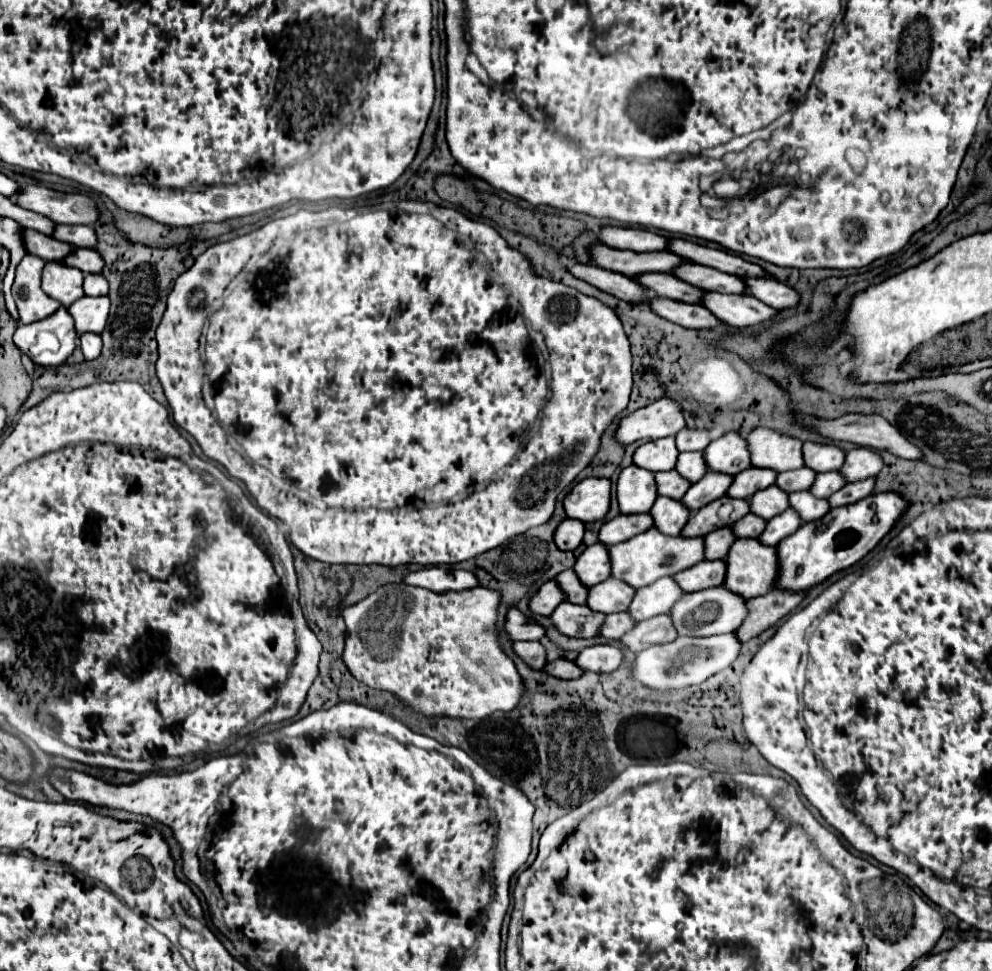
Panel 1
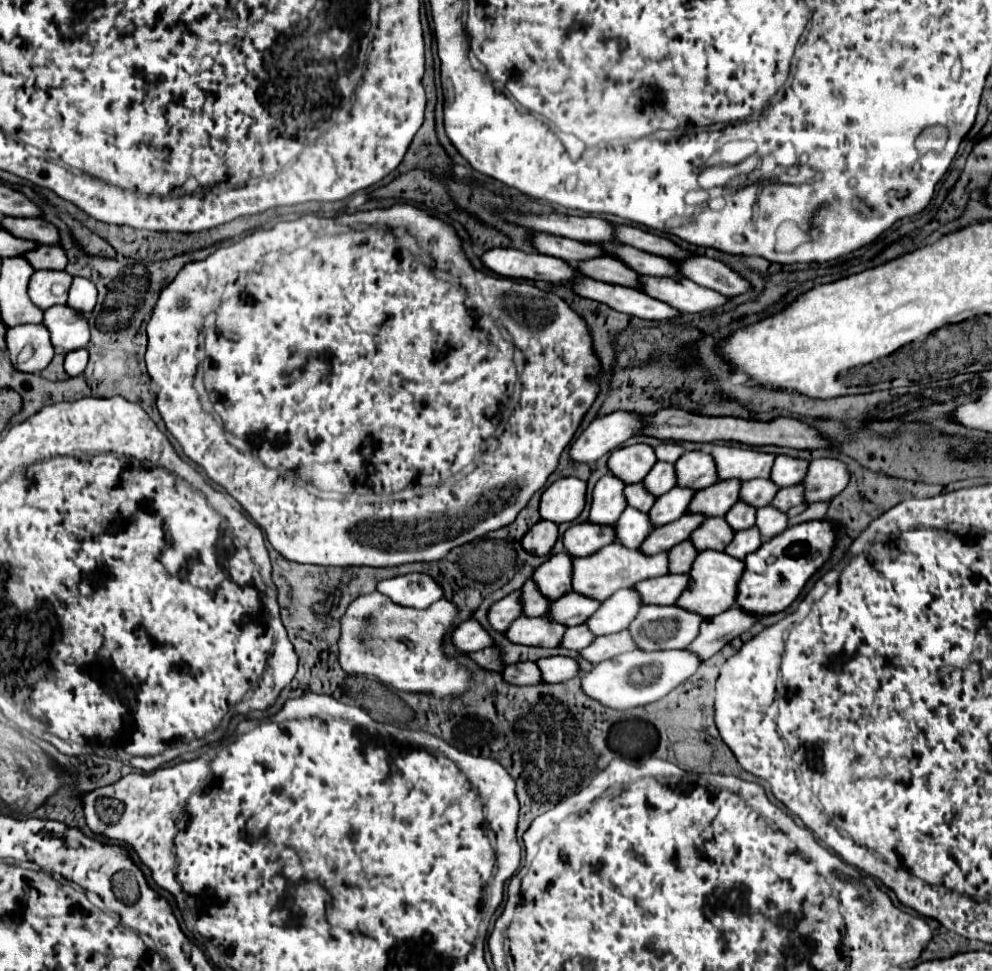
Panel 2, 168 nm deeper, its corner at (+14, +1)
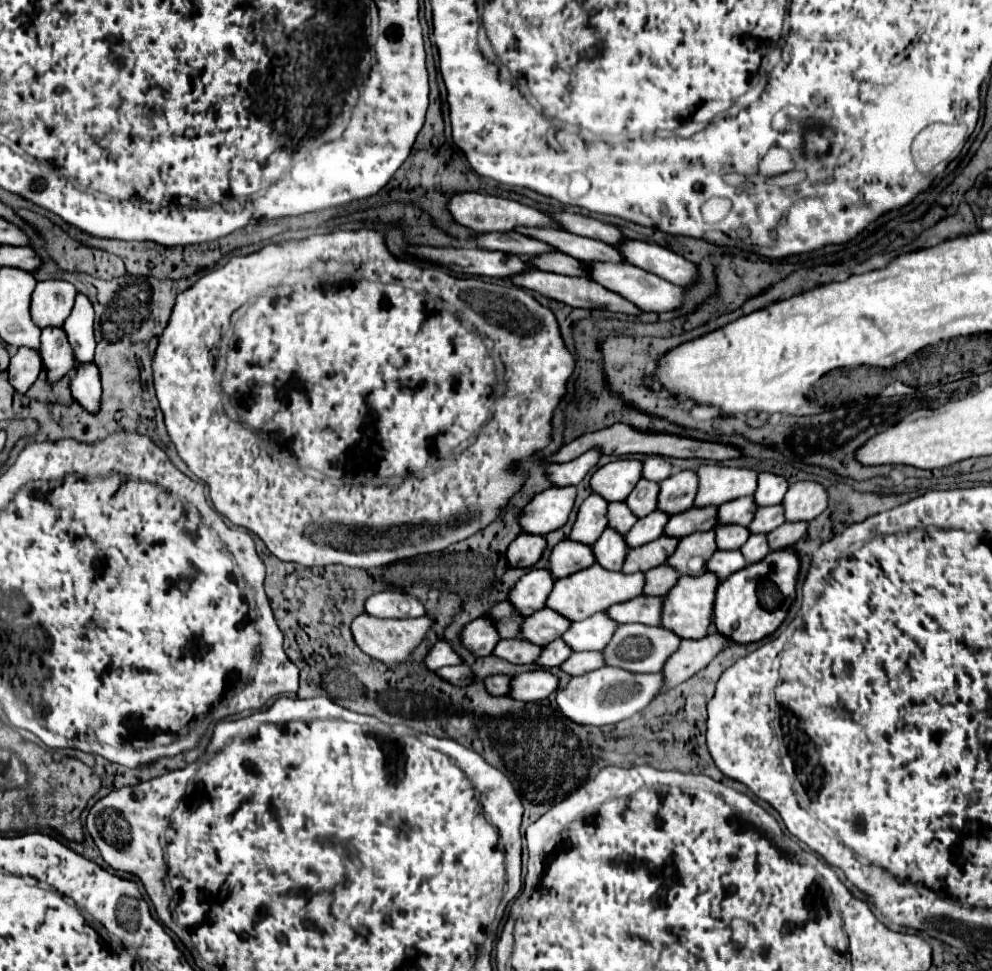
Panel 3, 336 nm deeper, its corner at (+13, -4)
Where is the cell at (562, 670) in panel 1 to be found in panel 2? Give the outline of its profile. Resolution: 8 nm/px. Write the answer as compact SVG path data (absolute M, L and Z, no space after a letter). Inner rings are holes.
M527 660L527 662L517 662L517 664L509 664L503 670L503 678L507 682L513 682L517 686L527 686L527 684L539 684L541 680L541 670L535 662Z

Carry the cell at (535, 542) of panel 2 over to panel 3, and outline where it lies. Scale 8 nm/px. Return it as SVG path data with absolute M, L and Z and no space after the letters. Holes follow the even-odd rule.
M522 533L518 535L518 539L514 539L506 551L506 561L508 561L508 567L516 569L516 567L522 567L522 569L528 569L532 567L542 551L546 547L546 539L540 535L528 535L528 533Z

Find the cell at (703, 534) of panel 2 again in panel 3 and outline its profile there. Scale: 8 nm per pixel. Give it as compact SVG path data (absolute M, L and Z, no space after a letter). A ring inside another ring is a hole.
M714 531L694 533L678 541L678 547L666 565L672 567L678 575L702 575L706 571L706 559L710 559L714 551Z

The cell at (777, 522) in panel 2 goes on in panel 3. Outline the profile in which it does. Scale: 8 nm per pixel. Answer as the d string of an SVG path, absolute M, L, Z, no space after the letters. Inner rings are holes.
M750 535L750 539L742 545L740 553L744 555L748 565L758 563L760 559L764 559L770 553L768 543L766 543L766 535Z

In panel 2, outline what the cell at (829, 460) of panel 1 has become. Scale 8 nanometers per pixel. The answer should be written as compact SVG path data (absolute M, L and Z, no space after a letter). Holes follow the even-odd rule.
M779 454L771 470L771 480L781 488L793 486L805 478L807 470L809 470L809 460L793 458L789 454Z

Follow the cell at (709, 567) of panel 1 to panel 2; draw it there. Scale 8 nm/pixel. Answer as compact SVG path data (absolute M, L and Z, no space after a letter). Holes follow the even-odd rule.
M665 574L637 582L635 590L641 594L643 604L675 604L685 586L689 586L687 574Z

